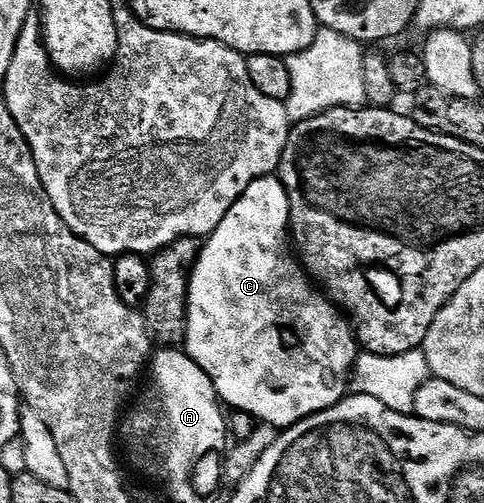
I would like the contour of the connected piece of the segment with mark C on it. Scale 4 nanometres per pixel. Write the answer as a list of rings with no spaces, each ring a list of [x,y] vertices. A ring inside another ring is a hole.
[[[276,175],[264,176],[251,182],[251,186],[247,186],[247,190],[237,199],[235,206],[231,206],[231,210],[227,210],[223,222],[219,222],[216,230],[204,241],[201,254],[198,256],[189,277],[189,313],[187,314],[187,330],[185,331],[183,348],[188,352],[190,358],[205,371],[207,378],[211,378],[218,397],[228,407],[230,404],[230,409],[245,412],[262,425],[284,430],[345,399],[347,385],[350,383],[351,373],[354,371],[354,364],[359,355],[357,338],[350,321],[318,291],[314,281],[310,279],[304,267],[298,263],[291,251],[289,199],[287,198],[287,190],[281,185],[280,179]]]

